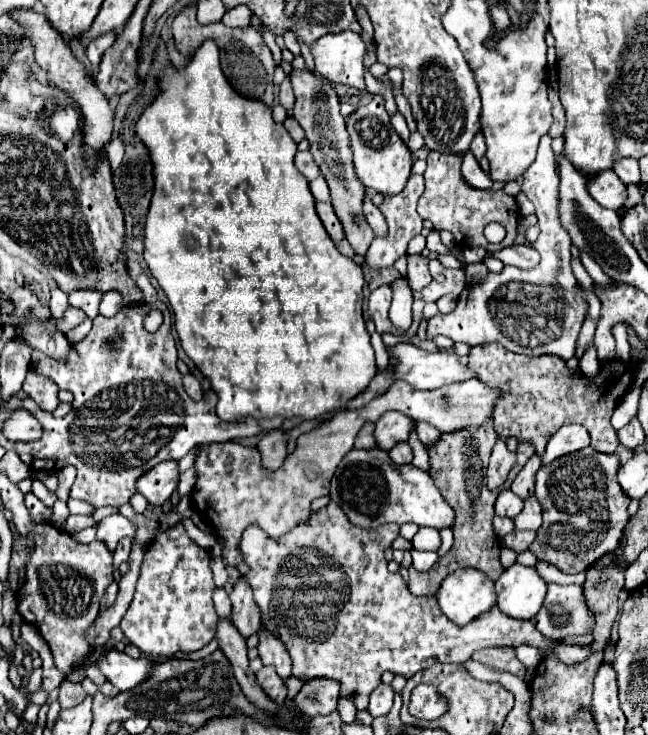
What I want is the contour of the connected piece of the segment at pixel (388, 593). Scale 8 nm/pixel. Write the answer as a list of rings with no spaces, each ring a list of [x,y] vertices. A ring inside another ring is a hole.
[[[335,502],[313,512],[305,524],[299,524],[279,540],[265,536],[257,526],[249,526],[243,532],[241,552],[245,562],[251,566],[247,582],[251,584],[253,598],[263,612],[261,624],[277,632],[285,642],[293,660],[293,676],[303,682],[317,676],[335,678],[341,682],[341,696],[351,696],[357,710],[365,710],[369,696],[379,686],[385,670],[411,678],[415,672],[425,670],[435,662],[465,662],[473,652],[489,646],[531,644],[535,648],[547,648],[551,644],[549,638],[537,632],[531,620],[521,622],[517,618],[509,618],[497,608],[485,612],[481,618],[475,618],[475,622],[469,622],[469,626],[463,628],[449,622],[437,606],[435,596],[413,596],[407,590],[403,576],[389,572],[383,552],[397,536],[397,524],[385,524],[373,530],[353,526]]]

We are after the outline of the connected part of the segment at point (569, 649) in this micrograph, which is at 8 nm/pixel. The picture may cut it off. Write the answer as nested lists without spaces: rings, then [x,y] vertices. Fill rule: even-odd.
[[[559,646],[559,648],[555,648],[553,650],[559,658],[561,658],[561,662],[565,662],[565,664],[573,664],[573,662],[579,662],[579,660],[585,660],[587,658],[587,650],[585,648],[581,648],[581,646]]]

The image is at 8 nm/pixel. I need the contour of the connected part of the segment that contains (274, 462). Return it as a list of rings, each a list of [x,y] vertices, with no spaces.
[[[269,430],[261,440],[259,440],[259,450],[263,456],[263,466],[269,470],[277,470],[285,456],[287,456],[287,444],[285,444],[285,430]]]

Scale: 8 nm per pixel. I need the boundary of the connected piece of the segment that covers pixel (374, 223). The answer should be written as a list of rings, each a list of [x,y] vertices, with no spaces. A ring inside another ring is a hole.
[[[367,196],[367,198],[365,198],[365,202],[363,202],[363,214],[365,214],[365,218],[367,218],[369,226],[373,228],[375,236],[385,238],[385,234],[387,234],[387,222],[385,222],[385,216],[381,214],[381,210],[379,210],[377,206],[373,206],[373,204],[371,204],[369,196]]]

